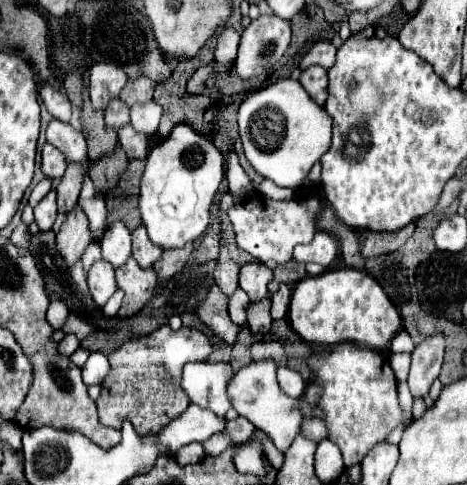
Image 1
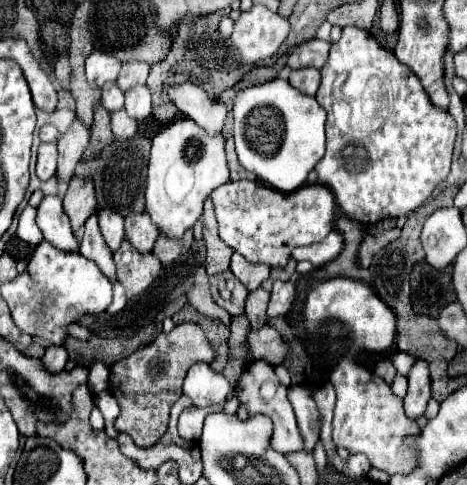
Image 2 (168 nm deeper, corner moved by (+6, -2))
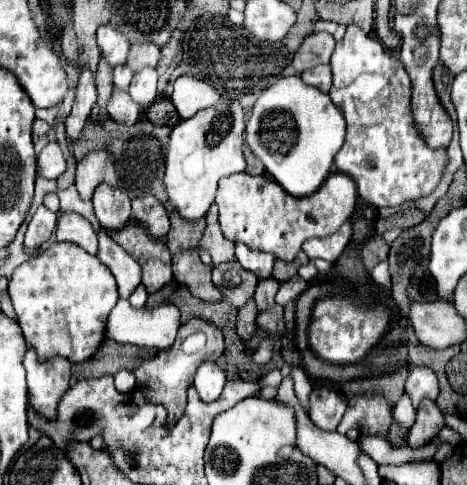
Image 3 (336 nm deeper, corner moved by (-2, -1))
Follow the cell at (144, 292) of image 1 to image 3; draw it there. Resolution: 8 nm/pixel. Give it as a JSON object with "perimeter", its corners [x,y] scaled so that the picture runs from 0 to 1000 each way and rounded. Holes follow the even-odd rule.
{"perimeter":[[[278,458],[261,474],[236,478],[236,491],[248,495],[287,536],[304,548],[304,586],[317,602],[338,602],[368,577],[364,515],[347,495],[325,491],[304,462]]]}

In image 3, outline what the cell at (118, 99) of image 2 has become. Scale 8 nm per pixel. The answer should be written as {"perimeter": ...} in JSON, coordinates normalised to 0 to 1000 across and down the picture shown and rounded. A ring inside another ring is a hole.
{"perimeter":[[[248,136],[244,140],[244,177],[274,186],[274,173],[283,165],[283,144],[274,136]]]}

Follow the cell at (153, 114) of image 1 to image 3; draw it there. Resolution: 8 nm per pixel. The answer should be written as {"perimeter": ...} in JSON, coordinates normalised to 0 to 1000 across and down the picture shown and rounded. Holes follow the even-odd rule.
{"perimeter":[[[308,140],[287,153],[287,161],[278,169],[278,198],[304,223],[321,219],[338,202],[334,165],[338,165],[338,153],[330,140]]]}

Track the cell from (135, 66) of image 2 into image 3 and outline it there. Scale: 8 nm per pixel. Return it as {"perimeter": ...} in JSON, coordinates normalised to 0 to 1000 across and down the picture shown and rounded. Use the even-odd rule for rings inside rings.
{"perimeter":[[[283,91],[274,111],[274,136],[283,148],[300,148],[300,140],[334,140],[343,124],[343,99],[334,91]]]}

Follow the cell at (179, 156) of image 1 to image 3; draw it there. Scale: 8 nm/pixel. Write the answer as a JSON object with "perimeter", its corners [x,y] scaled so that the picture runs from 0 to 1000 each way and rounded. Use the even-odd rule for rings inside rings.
{"perimeter":[[[488,202],[420,231],[420,239],[411,239],[407,247],[390,247],[373,260],[355,318],[351,379],[364,421],[385,437],[385,445],[394,445],[398,454],[428,454],[458,416],[467,371],[522,355],[522,264],[527,227],[514,210]]]}

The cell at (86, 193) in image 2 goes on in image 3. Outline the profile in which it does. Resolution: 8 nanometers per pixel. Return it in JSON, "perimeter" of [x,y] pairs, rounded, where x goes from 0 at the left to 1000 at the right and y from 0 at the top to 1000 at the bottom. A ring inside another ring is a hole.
{"perimeter":[[[197,309],[163,342],[163,388],[180,412],[193,412],[206,379],[218,375],[231,375],[240,384],[253,379],[244,322],[231,309]]]}

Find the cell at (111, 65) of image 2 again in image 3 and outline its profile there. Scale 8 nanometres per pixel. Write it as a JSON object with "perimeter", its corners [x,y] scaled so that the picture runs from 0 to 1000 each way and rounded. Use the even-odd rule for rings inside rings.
{"perimeter":[[[218,49],[210,58],[210,74],[206,78],[210,78],[210,99],[227,115],[236,136],[270,132],[278,87],[274,87],[274,78],[261,66],[240,58],[236,49]]]}

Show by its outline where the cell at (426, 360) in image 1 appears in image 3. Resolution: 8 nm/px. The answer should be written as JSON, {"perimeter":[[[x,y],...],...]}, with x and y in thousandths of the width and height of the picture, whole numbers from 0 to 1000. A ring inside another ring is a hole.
{"perimeter":[[[908,825],[891,849],[891,870],[874,895],[878,924],[899,924],[916,915],[951,882],[951,854],[925,825]]]}

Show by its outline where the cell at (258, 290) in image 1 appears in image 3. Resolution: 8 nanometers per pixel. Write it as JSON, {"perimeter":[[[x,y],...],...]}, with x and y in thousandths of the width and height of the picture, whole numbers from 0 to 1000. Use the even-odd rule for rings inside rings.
{"perimeter":[[[505,499],[505,536],[518,544],[518,553],[544,561],[552,573],[574,573],[587,553],[587,528],[557,515],[535,515],[527,503]]]}

